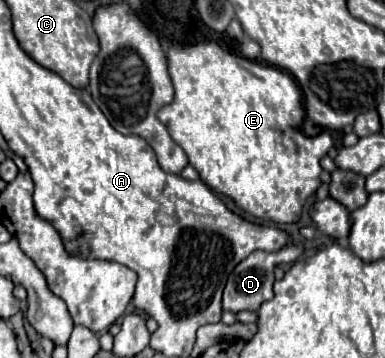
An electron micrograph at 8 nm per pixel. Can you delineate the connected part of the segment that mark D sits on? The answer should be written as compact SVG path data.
M293 244L293 246L287 246L279 252L263 252L263 250L257 250L257 252L251 252L245 260L241 260L241 264L237 264L237 268L233 268L233 272L229 274L227 278L227 284L225 284L225 290L223 290L223 310L229 310L233 314L241 312L241 310L251 310L255 312L265 300L271 300L273 298L273 268L279 264L279 262L285 262L285 260L297 260L301 254L303 254L303 244Z

